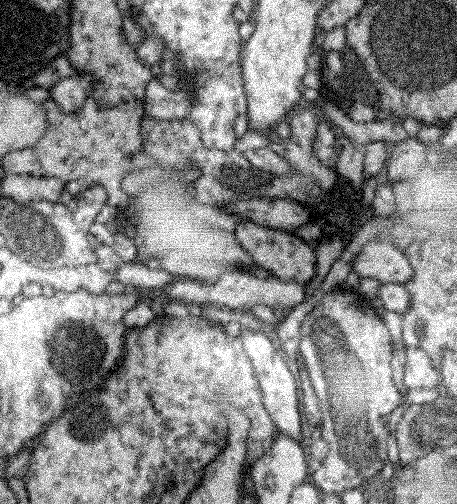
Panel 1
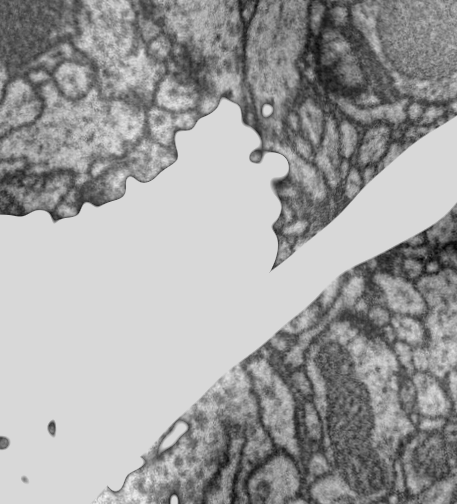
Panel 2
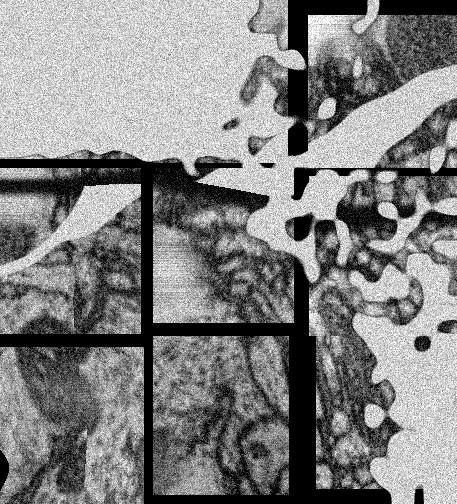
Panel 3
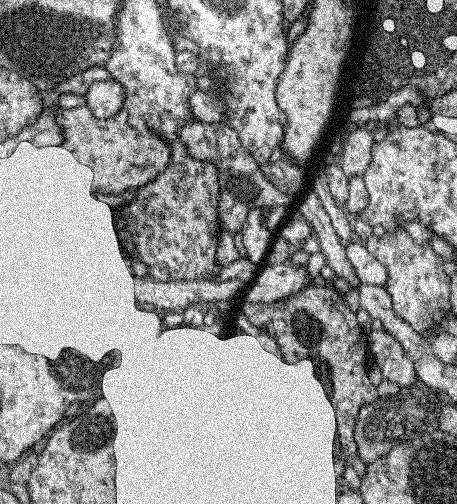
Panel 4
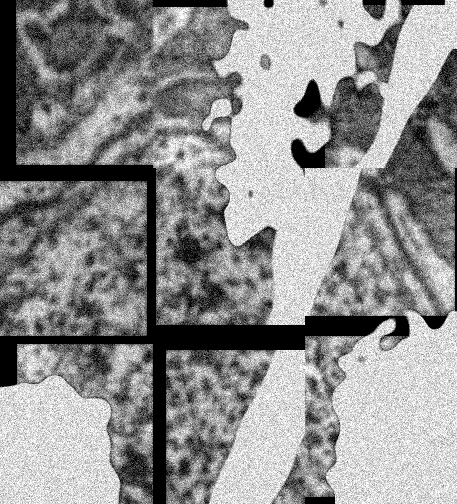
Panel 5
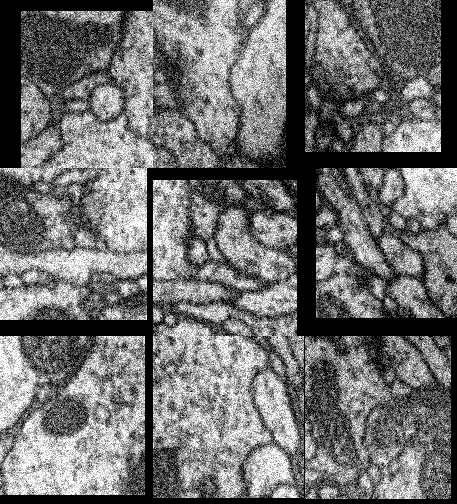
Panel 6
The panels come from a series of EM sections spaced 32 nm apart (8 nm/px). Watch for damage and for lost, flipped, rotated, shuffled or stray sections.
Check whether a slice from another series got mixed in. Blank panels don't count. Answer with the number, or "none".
5

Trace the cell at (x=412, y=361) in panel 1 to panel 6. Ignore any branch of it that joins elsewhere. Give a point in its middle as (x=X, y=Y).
(x=410, y=366)

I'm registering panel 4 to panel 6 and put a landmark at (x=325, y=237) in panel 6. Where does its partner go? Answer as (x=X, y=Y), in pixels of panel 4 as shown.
(x=301, y=250)

